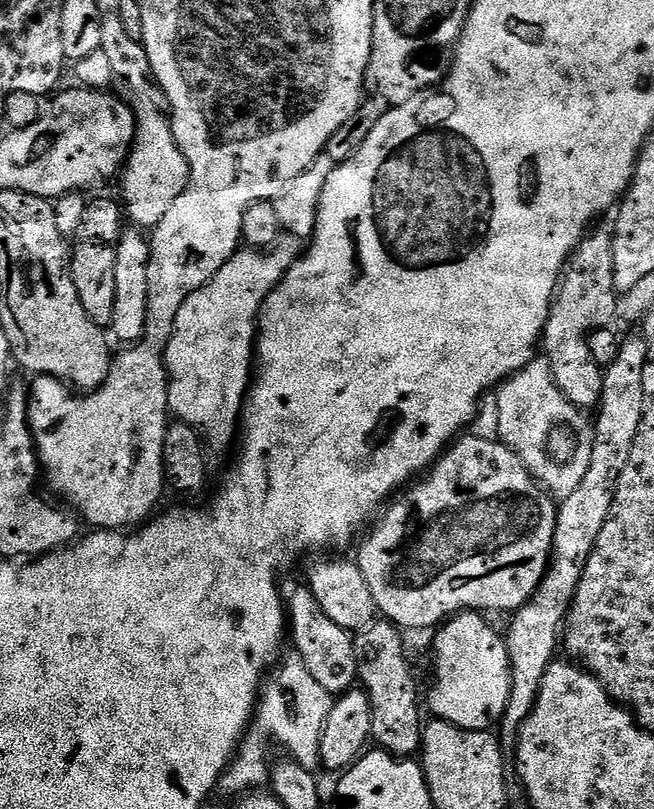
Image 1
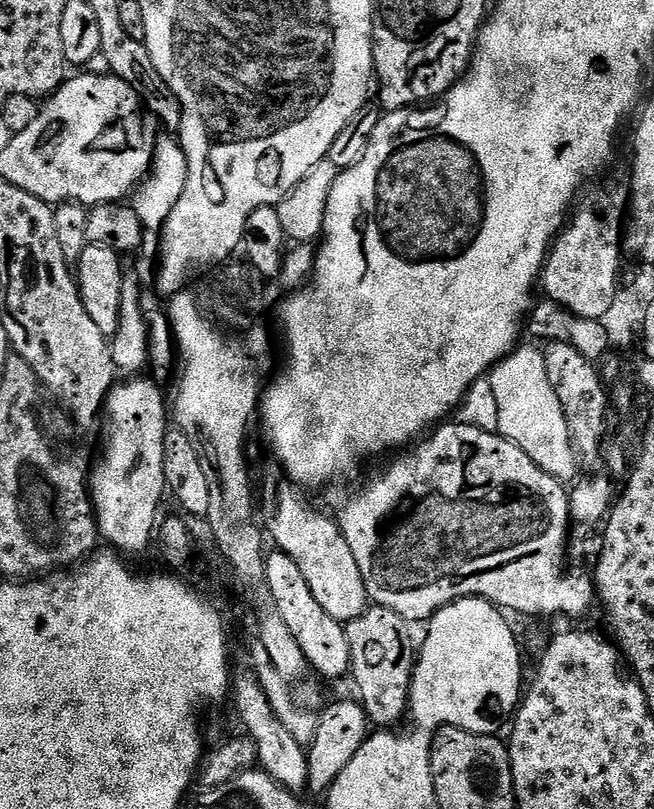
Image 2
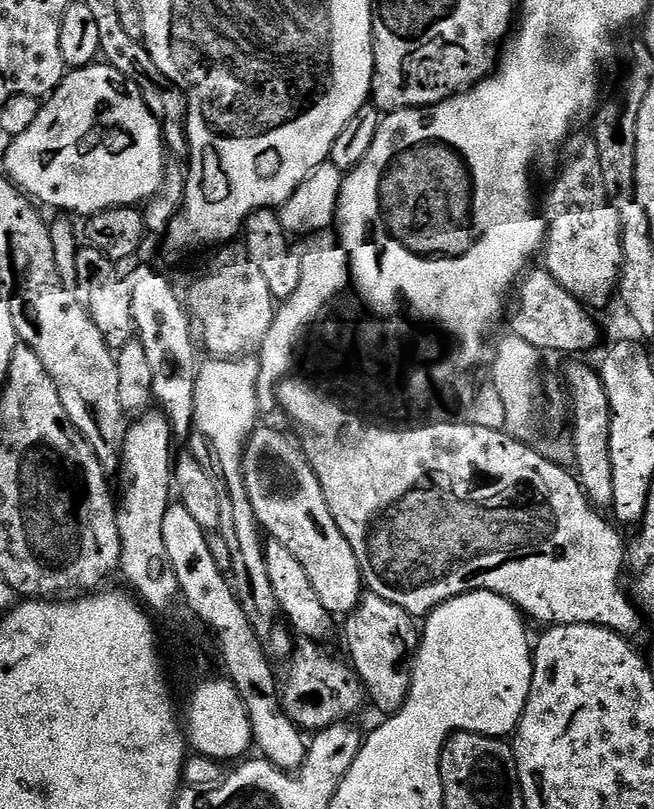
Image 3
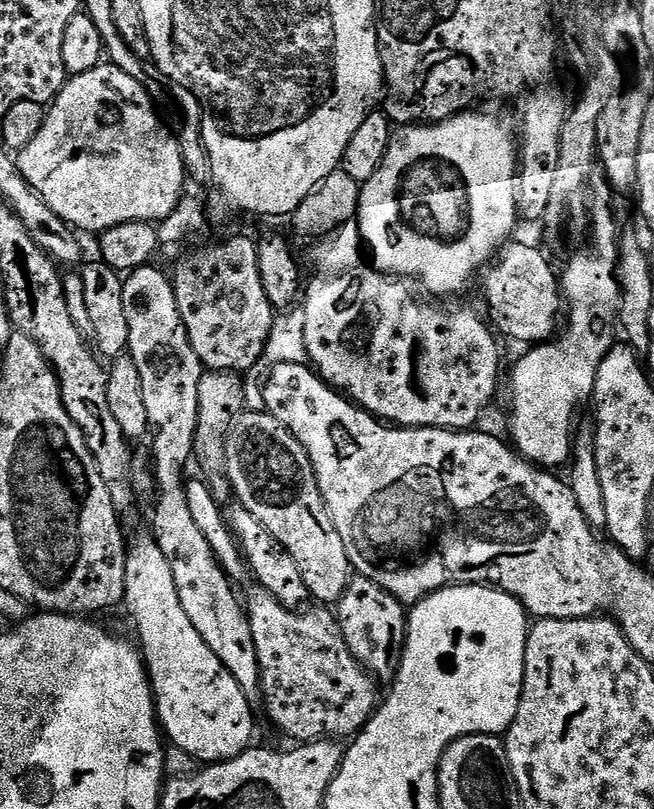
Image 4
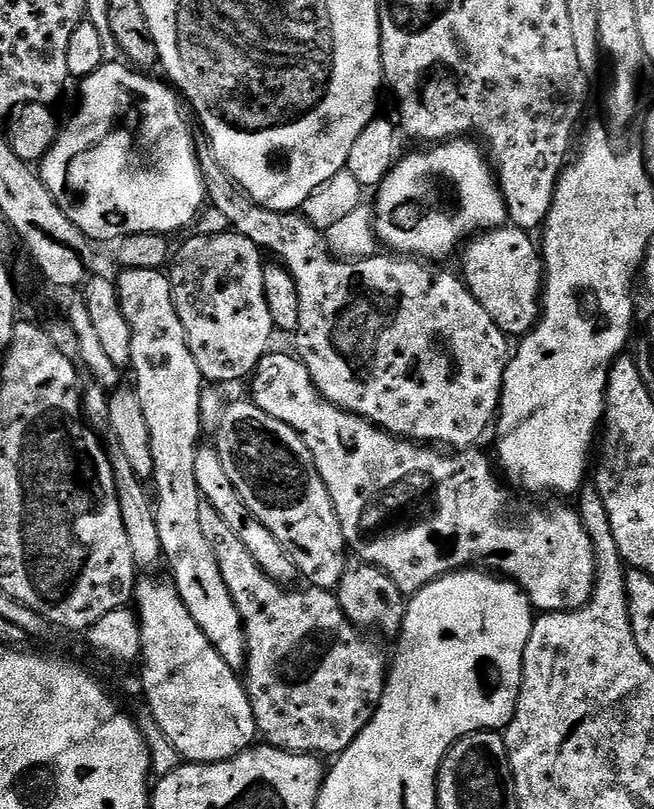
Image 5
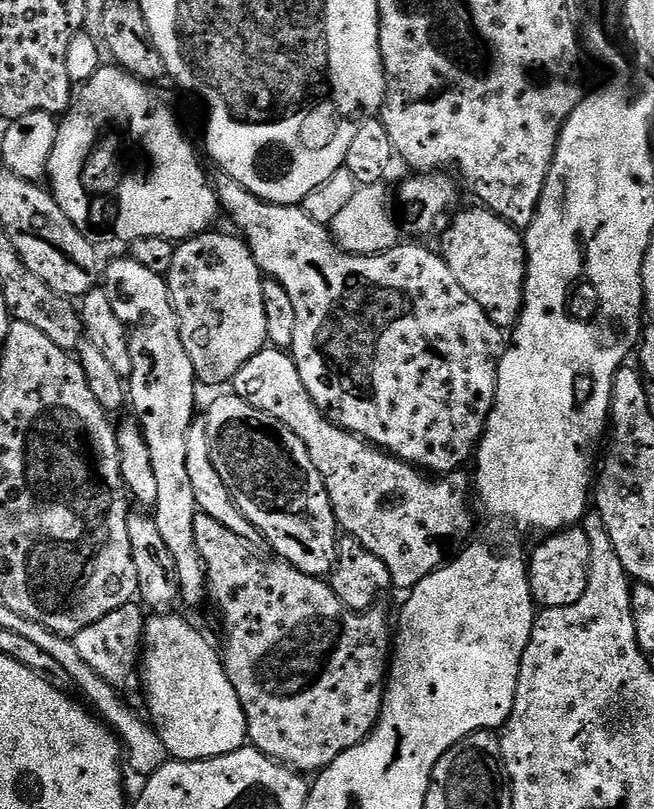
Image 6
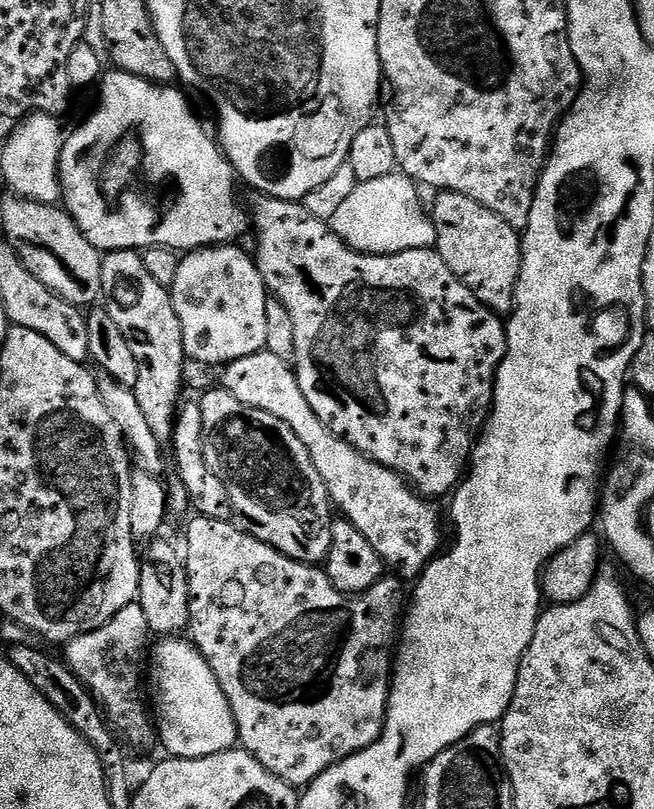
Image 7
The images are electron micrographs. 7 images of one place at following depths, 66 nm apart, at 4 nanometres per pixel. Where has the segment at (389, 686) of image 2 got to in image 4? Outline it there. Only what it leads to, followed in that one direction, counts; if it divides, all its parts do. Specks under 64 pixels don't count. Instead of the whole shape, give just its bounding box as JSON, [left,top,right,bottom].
[334,575,408,682]

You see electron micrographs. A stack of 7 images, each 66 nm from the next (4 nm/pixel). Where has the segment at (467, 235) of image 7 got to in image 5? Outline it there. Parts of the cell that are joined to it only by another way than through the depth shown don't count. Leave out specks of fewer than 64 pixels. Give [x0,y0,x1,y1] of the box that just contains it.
[462,226,544,338]

